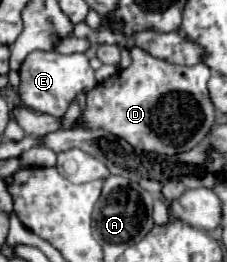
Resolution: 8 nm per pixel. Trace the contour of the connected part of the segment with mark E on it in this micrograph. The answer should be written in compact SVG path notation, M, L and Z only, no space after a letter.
M36 50L28 54L26 62L20 66L20 100L30 110L50 114L54 118L62 118L70 106L70 102L80 92L90 92L96 86L94 70L88 64L84 54L60 54L60 52L42 52Z

